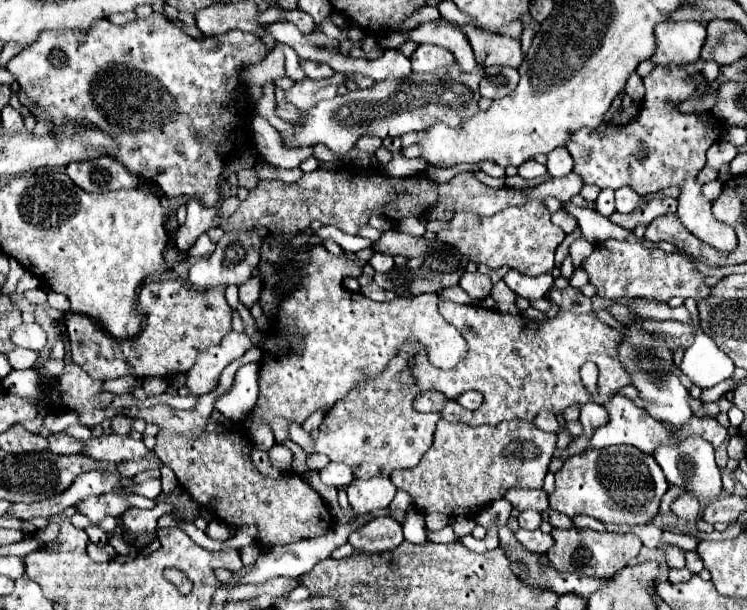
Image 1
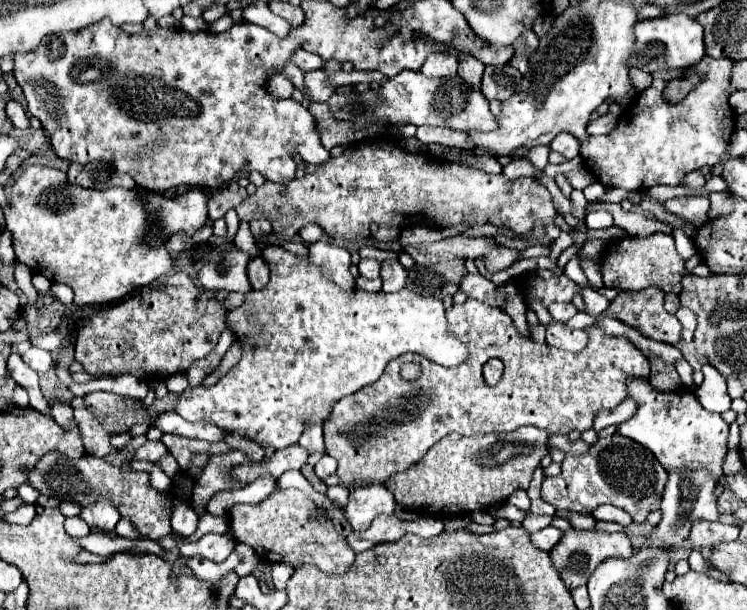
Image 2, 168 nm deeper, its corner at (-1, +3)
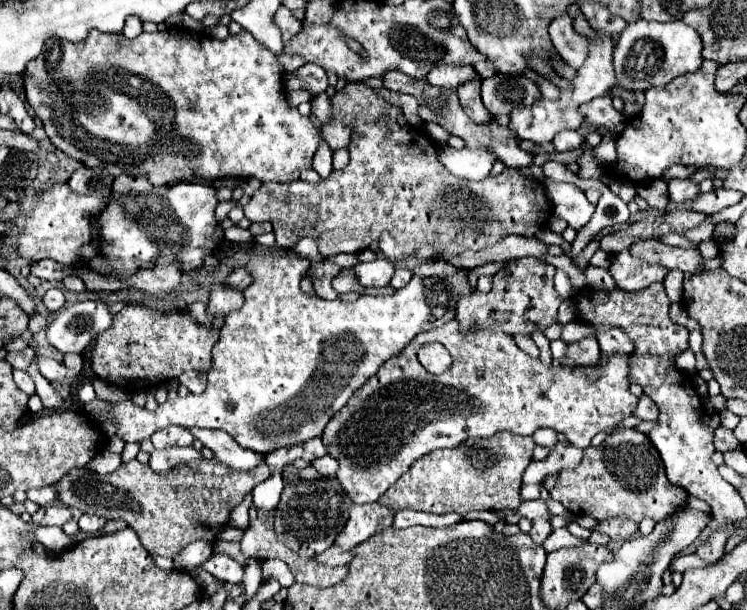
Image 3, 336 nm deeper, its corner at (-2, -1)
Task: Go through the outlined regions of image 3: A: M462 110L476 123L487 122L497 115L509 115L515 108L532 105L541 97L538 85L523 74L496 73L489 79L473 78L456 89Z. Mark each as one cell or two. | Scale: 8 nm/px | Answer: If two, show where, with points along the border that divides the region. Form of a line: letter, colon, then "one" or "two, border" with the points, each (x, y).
A: two, border (482, 80), (480, 84), (482, 104), (493, 116)

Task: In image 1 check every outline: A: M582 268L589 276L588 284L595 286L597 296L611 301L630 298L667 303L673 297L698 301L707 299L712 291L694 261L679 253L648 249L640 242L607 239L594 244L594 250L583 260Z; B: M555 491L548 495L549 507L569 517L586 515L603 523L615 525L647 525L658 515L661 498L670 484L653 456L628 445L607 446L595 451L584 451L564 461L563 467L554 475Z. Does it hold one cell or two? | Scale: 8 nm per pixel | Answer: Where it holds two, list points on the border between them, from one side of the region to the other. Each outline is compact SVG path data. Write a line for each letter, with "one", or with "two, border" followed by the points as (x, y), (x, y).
A: one
B: one

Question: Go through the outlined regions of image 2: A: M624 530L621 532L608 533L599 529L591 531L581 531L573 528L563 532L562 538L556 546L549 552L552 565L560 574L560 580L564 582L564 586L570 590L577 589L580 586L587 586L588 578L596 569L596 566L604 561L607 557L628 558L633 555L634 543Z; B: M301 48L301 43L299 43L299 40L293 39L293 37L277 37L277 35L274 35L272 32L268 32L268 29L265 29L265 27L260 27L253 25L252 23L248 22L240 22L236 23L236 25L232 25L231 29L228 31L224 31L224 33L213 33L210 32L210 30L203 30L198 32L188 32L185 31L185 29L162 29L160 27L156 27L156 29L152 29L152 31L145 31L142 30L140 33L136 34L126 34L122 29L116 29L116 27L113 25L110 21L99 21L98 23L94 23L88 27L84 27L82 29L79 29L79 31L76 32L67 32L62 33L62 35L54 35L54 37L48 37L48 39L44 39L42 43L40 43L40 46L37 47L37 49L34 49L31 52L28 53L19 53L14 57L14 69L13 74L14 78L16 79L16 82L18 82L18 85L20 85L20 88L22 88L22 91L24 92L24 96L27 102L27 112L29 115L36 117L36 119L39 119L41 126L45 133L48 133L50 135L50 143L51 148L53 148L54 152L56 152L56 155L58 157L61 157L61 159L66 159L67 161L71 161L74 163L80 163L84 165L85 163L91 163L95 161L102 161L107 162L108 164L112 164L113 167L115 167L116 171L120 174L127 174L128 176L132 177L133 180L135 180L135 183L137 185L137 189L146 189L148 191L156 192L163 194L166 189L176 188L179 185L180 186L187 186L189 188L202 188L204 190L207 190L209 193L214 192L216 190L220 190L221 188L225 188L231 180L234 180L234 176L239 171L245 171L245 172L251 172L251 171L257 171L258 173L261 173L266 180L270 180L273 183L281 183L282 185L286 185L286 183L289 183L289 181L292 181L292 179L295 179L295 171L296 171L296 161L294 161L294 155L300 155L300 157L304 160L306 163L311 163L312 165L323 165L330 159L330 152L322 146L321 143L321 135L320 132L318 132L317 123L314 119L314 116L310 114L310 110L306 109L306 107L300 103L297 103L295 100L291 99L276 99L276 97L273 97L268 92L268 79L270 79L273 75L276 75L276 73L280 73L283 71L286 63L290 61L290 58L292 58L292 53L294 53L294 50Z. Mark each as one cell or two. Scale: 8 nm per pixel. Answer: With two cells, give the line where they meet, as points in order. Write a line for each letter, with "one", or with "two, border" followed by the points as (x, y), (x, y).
A: one
B: one

